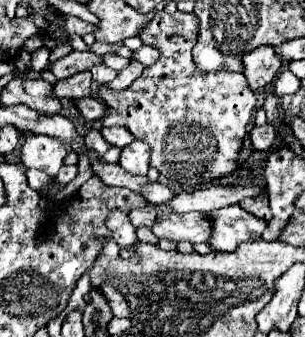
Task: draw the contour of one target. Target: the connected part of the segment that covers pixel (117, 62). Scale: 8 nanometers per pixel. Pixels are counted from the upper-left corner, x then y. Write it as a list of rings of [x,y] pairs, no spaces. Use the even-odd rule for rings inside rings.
[[[107,53],[107,55],[103,55],[103,59],[105,59],[105,65],[107,65],[107,67],[117,69],[117,71],[121,71],[121,69],[125,69],[125,67],[129,65],[129,59],[119,57],[119,55],[115,55],[115,53]]]

